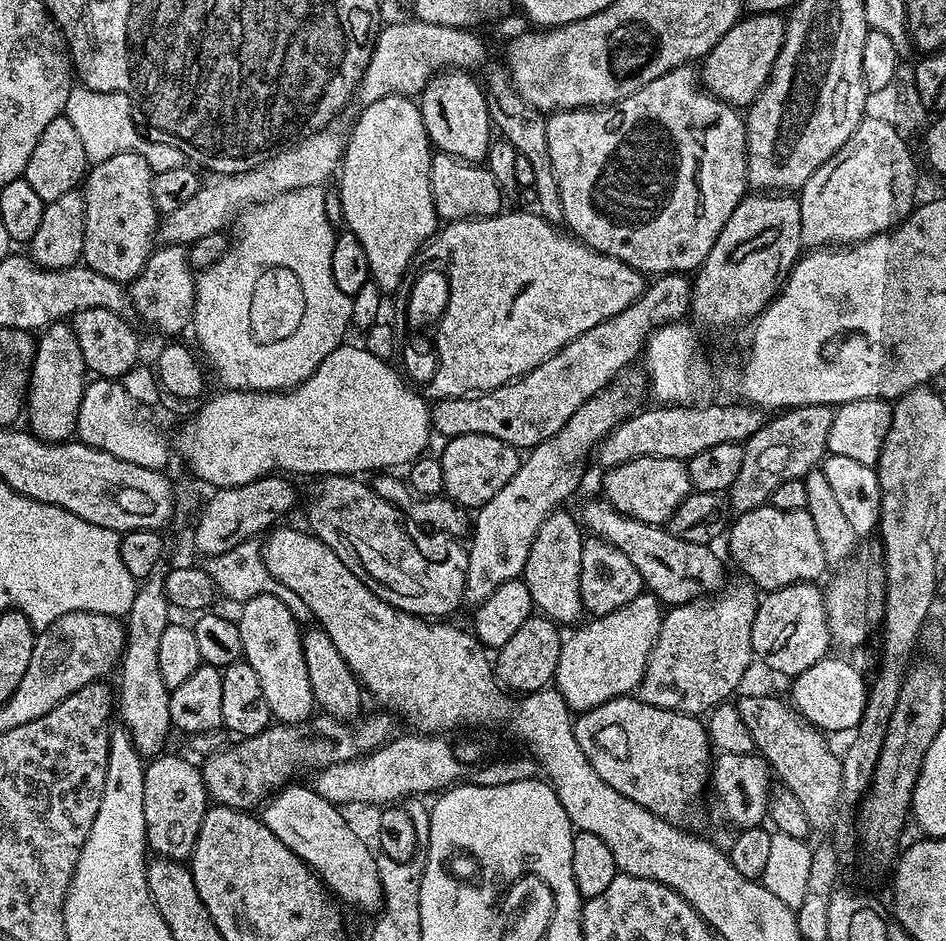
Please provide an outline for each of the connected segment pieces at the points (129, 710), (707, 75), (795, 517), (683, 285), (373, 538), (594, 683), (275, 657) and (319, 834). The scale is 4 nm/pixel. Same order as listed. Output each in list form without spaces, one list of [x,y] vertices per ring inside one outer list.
[[[157,566],[153,572],[139,581],[134,598],[134,606],[130,606],[126,617],[126,635],[124,638],[124,653],[120,655],[118,673],[120,672],[120,696],[118,692],[118,704],[120,700],[119,723],[130,734],[134,746],[140,756],[155,758],[165,751],[164,743],[168,740],[168,732],[173,731],[172,719],[170,718],[169,688],[166,682],[162,682],[162,673],[158,671],[158,646],[166,626],[170,623],[170,605],[164,589],[163,567]]]
[[[758,12],[741,18],[734,27],[726,30],[722,42],[703,57],[703,87],[733,108],[747,109],[772,78],[772,67],[782,50],[785,23],[785,17],[774,12]]]
[[[769,502],[763,504],[760,508],[739,513],[735,519],[736,521],[733,524],[731,521],[726,532],[728,552],[732,555],[733,562],[744,571],[741,573],[751,580],[757,589],[770,593],[791,584],[816,582],[819,581],[819,576],[826,571],[824,555],[822,554],[822,542],[818,542],[818,533],[814,531],[814,522],[805,509],[778,510]]]
[[[666,272],[645,287],[644,292],[622,314],[604,320],[594,330],[572,340],[558,354],[546,358],[542,366],[525,376],[498,386],[489,392],[466,396],[448,396],[431,405],[432,427],[444,438],[466,434],[486,434],[506,442],[517,450],[531,450],[546,442],[591,396],[605,391],[632,356],[639,357],[648,337],[663,324],[680,322],[689,315],[692,306],[692,280],[678,272]]]
[[[321,476],[313,483],[316,485],[308,504],[307,524],[312,535],[334,548],[339,556],[357,560],[359,571],[369,581],[377,580],[372,582],[381,589],[389,588],[396,595],[390,600],[395,608],[413,616],[448,618],[444,616],[464,600],[467,547],[460,545],[457,537],[418,527],[402,510],[386,502],[386,498],[378,498],[372,487],[360,480],[363,479],[352,476]]]
[[[644,590],[626,602],[626,606],[618,606],[618,610],[610,614],[589,619],[589,624],[581,623],[572,630],[577,632],[563,637],[554,686],[573,713],[588,712],[594,706],[602,706],[602,702],[610,702],[639,689],[664,614],[661,601]]]
[[[258,594],[258,598],[243,601],[241,608],[244,609],[241,610],[240,616],[238,615],[238,623],[242,634],[243,659],[247,660],[250,666],[254,666],[254,674],[258,674],[258,679],[262,681],[262,694],[266,694],[266,706],[270,706],[277,721],[304,722],[300,720],[311,714],[316,699],[310,690],[310,678],[306,674],[306,660],[300,642],[301,627],[286,608],[286,603],[270,594]]]
[[[301,782],[285,784],[283,788],[271,793],[262,805],[262,819],[265,826],[300,860],[303,860],[317,876],[320,877],[325,888],[333,897],[341,896],[348,904],[361,908],[364,912],[375,913],[383,902],[382,882],[376,865],[377,853],[368,849],[368,844],[348,825],[348,820],[343,816],[337,805],[331,804],[322,794],[318,794],[315,787],[308,788]]]

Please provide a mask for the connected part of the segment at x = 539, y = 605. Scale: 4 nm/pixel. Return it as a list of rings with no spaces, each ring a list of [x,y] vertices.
[[[557,510],[549,516],[546,522],[542,522],[532,543],[530,558],[526,558],[526,566],[522,573],[524,585],[530,590],[533,605],[544,616],[560,626],[572,623],[575,625],[585,615],[580,593],[582,546],[585,537],[580,536],[582,528],[577,517],[573,513],[571,516],[570,513],[564,511]]]

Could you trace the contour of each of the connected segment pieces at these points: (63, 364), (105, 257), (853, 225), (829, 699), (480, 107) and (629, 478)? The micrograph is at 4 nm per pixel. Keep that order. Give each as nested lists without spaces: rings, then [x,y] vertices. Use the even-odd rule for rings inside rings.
[[[68,322],[49,324],[39,336],[30,361],[32,377],[28,380],[28,396],[26,392],[26,428],[40,440],[68,442],[76,436],[79,404],[86,385],[82,348],[78,346],[76,335]]]
[[[123,152],[92,164],[82,181],[86,214],[83,263],[125,286],[131,285],[154,251],[158,213],[152,197],[153,175],[146,158],[137,152]]]
[[[865,118],[850,134],[846,146],[838,150],[799,189],[800,221],[802,234],[800,243],[805,249],[815,250],[829,246],[859,244],[861,240],[887,232],[889,228],[901,224],[917,207],[916,200],[916,160],[903,140],[902,132],[878,118]]]
[[[822,659],[814,666],[810,666],[810,670],[802,670],[802,674],[794,677],[791,681],[793,704],[791,707],[811,727],[825,734],[831,734],[831,732],[851,733],[860,725],[869,685],[866,680],[864,684],[863,674],[850,661],[832,659]]]
[[[441,70],[424,87],[418,103],[428,142],[436,152],[445,152],[459,160],[480,162],[488,152],[494,129],[485,89],[481,81],[472,76],[475,75],[468,70]]]
[[[643,456],[617,468],[609,468],[604,475],[603,499],[624,516],[632,516],[643,524],[667,525],[669,518],[688,493],[693,491],[688,466],[683,460]]]

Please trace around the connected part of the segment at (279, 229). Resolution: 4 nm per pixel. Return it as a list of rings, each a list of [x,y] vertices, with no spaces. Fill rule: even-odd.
[[[323,187],[314,188],[296,188],[293,192],[284,192],[280,196],[273,196],[271,200],[263,201],[262,209],[264,212],[256,212],[260,210],[244,210],[239,213],[240,233],[237,234],[236,240],[229,247],[228,251],[220,260],[215,261],[208,268],[204,269],[196,276],[196,301],[194,302],[194,310],[192,311],[191,331],[196,331],[196,340],[200,343],[199,351],[204,351],[203,359],[212,363],[212,368],[216,371],[216,376],[221,380],[225,389],[241,388],[242,390],[250,390],[251,392],[287,392],[296,388],[302,382],[306,382],[306,378],[310,378],[310,374],[314,374],[314,370],[318,370],[318,366],[322,366],[322,362],[327,356],[345,343],[344,336],[350,329],[352,324],[352,297],[342,294],[342,290],[338,290],[338,286],[334,286],[334,274],[330,274],[330,254],[334,254],[334,242],[338,235],[337,229],[326,218],[326,206],[324,198],[326,192]]]

